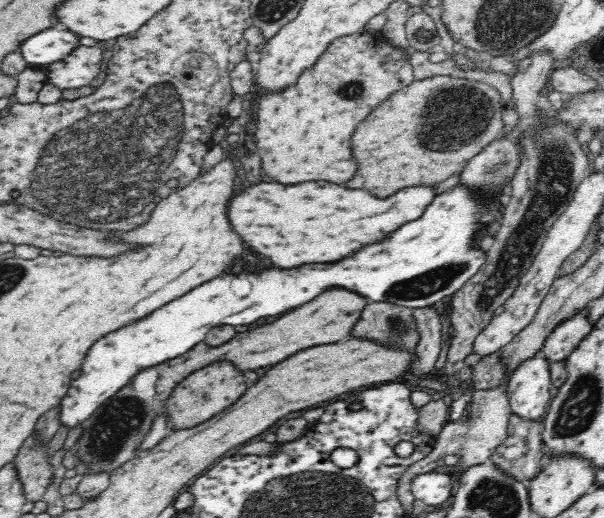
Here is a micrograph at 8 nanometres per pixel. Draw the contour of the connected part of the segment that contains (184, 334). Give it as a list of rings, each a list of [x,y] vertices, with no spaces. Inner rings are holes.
[[[459,182],[454,187],[442,192],[442,195],[438,195],[438,199],[434,199],[434,203],[424,211],[424,215],[418,221],[406,223],[404,227],[400,227],[400,231],[392,233],[390,239],[386,239],[384,243],[364,247],[360,253],[346,257],[340,263],[328,263],[328,265],[316,263],[316,265],[306,265],[306,267],[300,267],[294,271],[282,271],[282,269],[274,267],[270,271],[262,271],[260,277],[252,277],[250,273],[240,273],[240,275],[226,275],[224,279],[216,277],[208,283],[203,283],[196,289],[192,289],[190,293],[156,309],[152,315],[98,339],[84,361],[82,375],[72,381],[66,397],[60,403],[60,421],[70,427],[81,424],[107,399],[128,385],[140,371],[180,357],[198,343],[204,342],[212,327],[226,324],[234,327],[250,325],[252,321],[256,321],[260,317],[272,317],[278,313],[286,313],[288,309],[300,307],[306,301],[318,297],[320,291],[324,291],[330,285],[354,289],[374,302],[392,303],[410,309],[433,306],[434,303],[456,293],[486,263],[486,246],[491,242],[492,237],[486,244],[478,244],[478,237],[491,230],[495,232],[503,216],[505,200],[504,197],[500,197],[500,194],[484,194],[482,190],[474,190]]]

